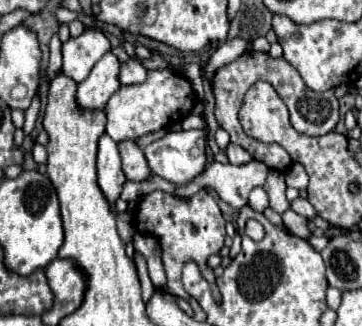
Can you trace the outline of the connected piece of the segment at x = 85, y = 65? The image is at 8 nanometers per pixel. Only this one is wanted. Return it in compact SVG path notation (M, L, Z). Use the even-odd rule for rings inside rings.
M87 29L79 37L69 37L63 43L63 73L81 83L109 49L107 35L95 29Z

